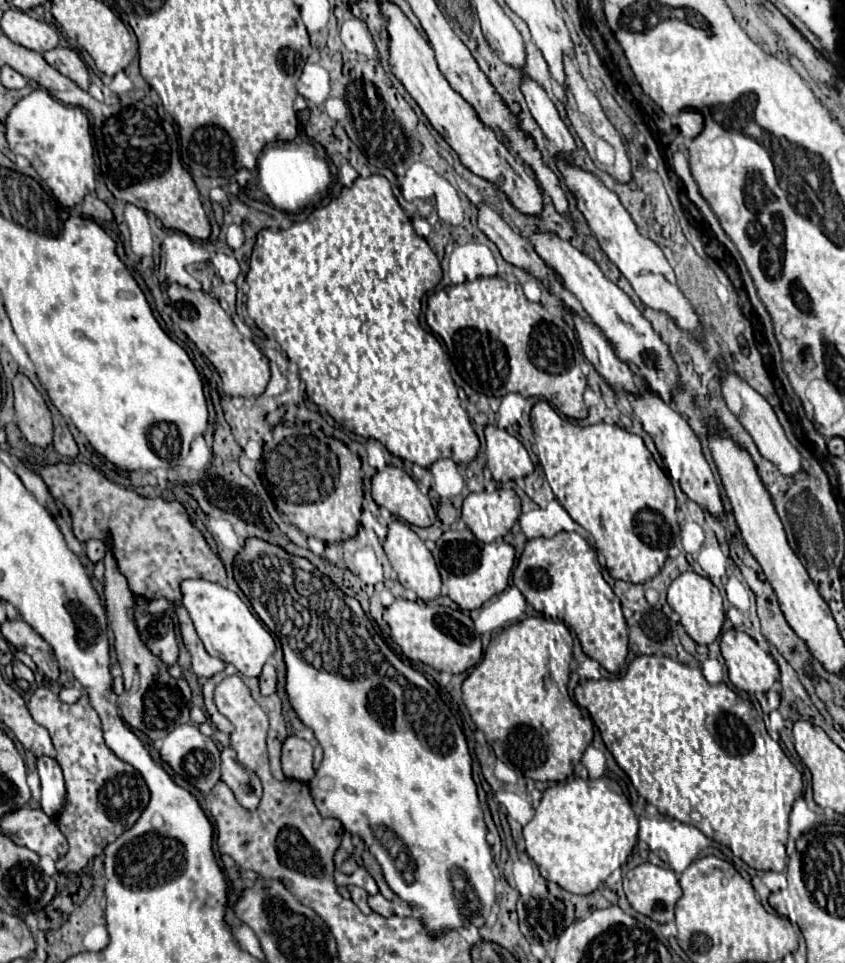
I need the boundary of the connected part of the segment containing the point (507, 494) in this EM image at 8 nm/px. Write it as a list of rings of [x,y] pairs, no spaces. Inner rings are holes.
[[[513,490],[469,494],[463,500],[463,520],[479,540],[499,540],[511,532],[521,514],[521,500]]]

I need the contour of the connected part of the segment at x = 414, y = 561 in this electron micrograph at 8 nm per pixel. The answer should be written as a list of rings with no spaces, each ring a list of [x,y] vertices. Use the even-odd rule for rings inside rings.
[[[395,520],[395,522],[389,524],[389,534],[387,534],[387,540],[383,542],[383,548],[385,548],[385,554],[387,554],[393,570],[399,576],[399,582],[407,590],[413,590],[423,602],[431,602],[431,600],[435,600],[439,596],[439,592],[441,592],[441,576],[439,576],[435,558],[431,556],[427,546],[419,540],[419,536],[405,522]]]

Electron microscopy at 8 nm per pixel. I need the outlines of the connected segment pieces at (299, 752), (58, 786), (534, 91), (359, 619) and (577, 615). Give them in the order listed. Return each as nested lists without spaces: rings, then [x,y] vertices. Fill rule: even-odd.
[[[287,736],[281,754],[283,772],[287,778],[309,782],[315,774],[313,770],[313,746],[299,736]]]
[[[39,756],[37,770],[41,778],[41,808],[47,816],[55,816],[65,802],[65,784],[59,762],[51,756]]]
[[[523,78],[523,94],[527,100],[527,106],[535,118],[535,122],[539,124],[539,128],[543,130],[543,134],[549,138],[549,142],[561,152],[561,154],[571,154],[577,146],[575,140],[569,132],[569,128],[563,124],[563,120],[557,114],[555,104],[549,100],[549,96],[545,94],[545,90],[535,84],[531,78]]]
[[[247,540],[243,550],[237,554],[235,558],[235,564],[233,564],[233,576],[235,576],[235,582],[239,584],[239,588],[243,590],[243,594],[249,598],[251,606],[255,608],[257,616],[263,620],[265,626],[269,626],[269,630],[273,628],[273,632],[279,636],[281,640],[281,646],[285,650],[285,690],[287,690],[287,696],[289,696],[289,702],[295,710],[295,714],[299,716],[299,720],[313,730],[315,738],[319,740],[321,748],[323,748],[323,762],[317,770],[317,776],[309,782],[309,788],[311,788],[311,796],[315,800],[315,806],[319,810],[321,816],[331,816],[331,818],[337,818],[341,820],[343,828],[353,834],[353,836],[359,836],[369,852],[377,858],[377,862],[381,864],[383,868],[383,876],[389,884],[389,888],[403,900],[407,900],[411,906],[419,908],[421,914],[423,914],[423,922],[425,926],[431,930],[431,932],[439,932],[441,928],[457,928],[457,926],[467,926],[469,922],[481,926],[485,924],[489,912],[491,912],[491,906],[495,904],[495,898],[497,898],[497,892],[495,892],[495,876],[491,872],[491,862],[493,862],[493,854],[491,854],[491,848],[485,840],[485,834],[487,834],[487,826],[483,822],[483,812],[481,812],[481,804],[479,804],[479,798],[477,798],[477,788],[475,788],[475,782],[471,778],[471,754],[469,754],[469,746],[467,746],[467,740],[459,728],[459,724],[455,722],[453,714],[449,712],[449,708],[445,706],[445,702],[439,698],[437,690],[429,684],[429,680],[413,670],[411,666],[405,666],[389,648],[387,644],[383,642],[383,638],[373,638],[373,622],[367,618],[367,614],[363,612],[361,604],[355,600],[355,598],[349,598],[347,594],[343,594],[331,578],[327,578],[325,574],[321,574],[309,560],[301,558],[301,556],[295,556],[295,554],[287,554],[281,546],[275,546],[275,544],[269,544],[265,540]],[[323,776],[329,776],[333,778],[333,786],[329,790],[323,790],[323,788],[317,788],[317,780],[323,778]]]
[[[559,532],[553,538],[529,540],[513,572],[513,584],[539,614],[565,622],[577,634],[589,658],[597,660],[611,674],[623,670],[629,652],[627,624],[619,598],[603,580],[595,562],[595,550],[583,536],[577,532]]]

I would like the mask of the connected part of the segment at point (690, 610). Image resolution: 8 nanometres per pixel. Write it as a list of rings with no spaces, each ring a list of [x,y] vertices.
[[[683,572],[679,578],[673,580],[667,592],[667,602],[669,606],[680,616],[680,623],[685,628],[685,632],[697,644],[711,644],[721,632],[721,626],[725,622],[725,610],[723,610],[723,600],[719,590],[711,584],[709,578],[699,576],[695,572]]]

